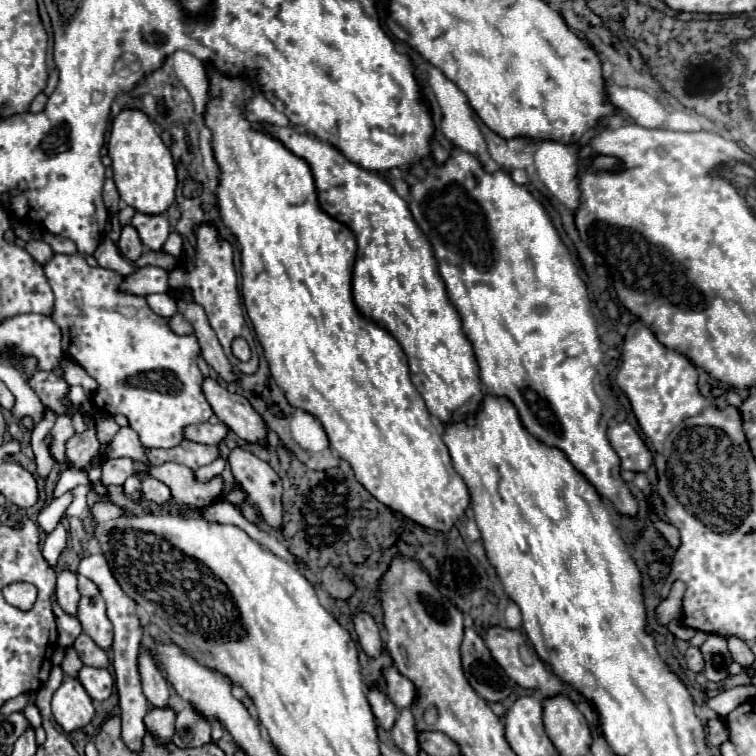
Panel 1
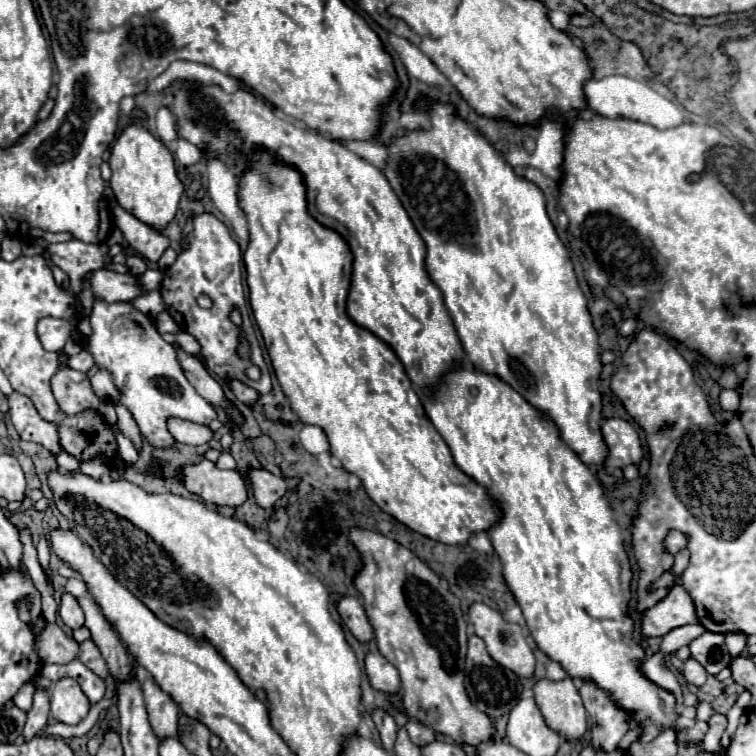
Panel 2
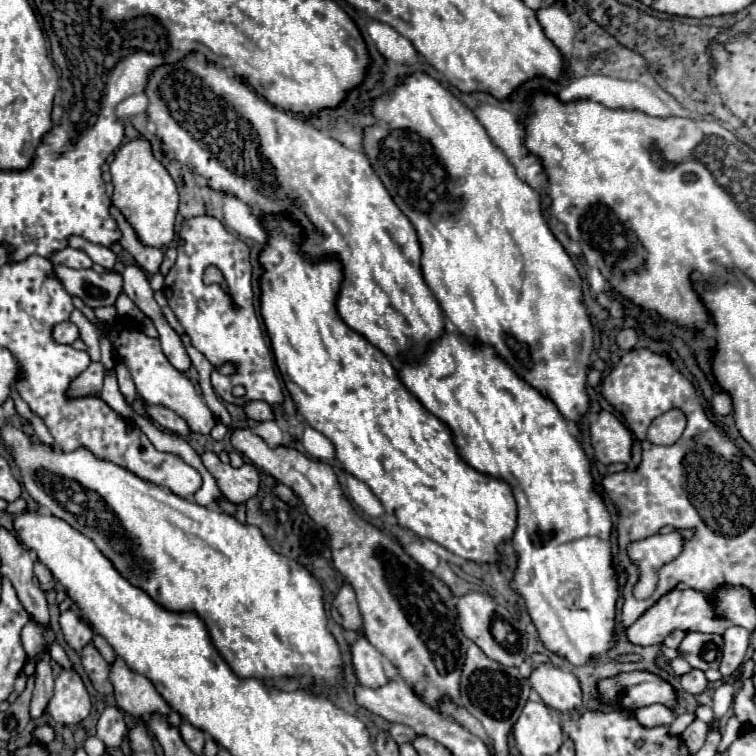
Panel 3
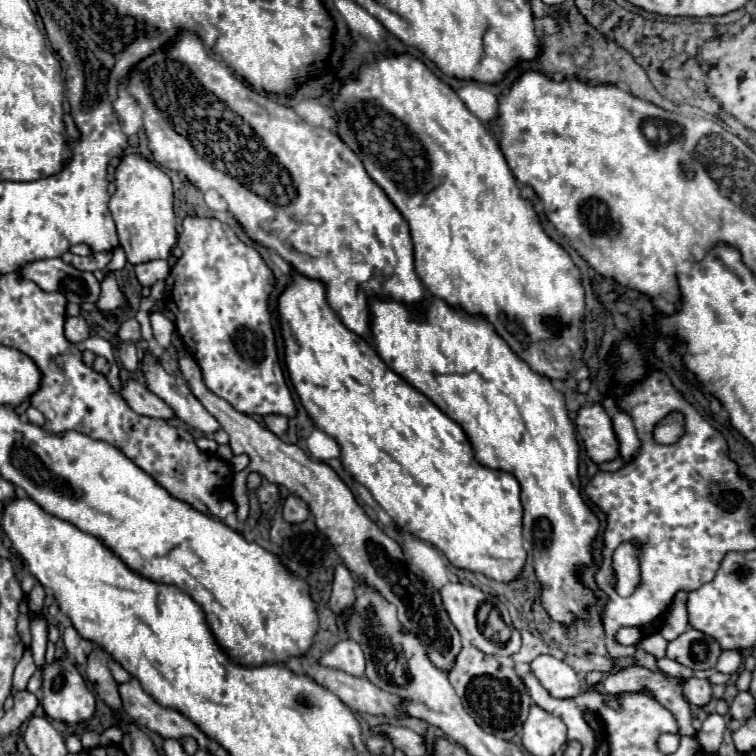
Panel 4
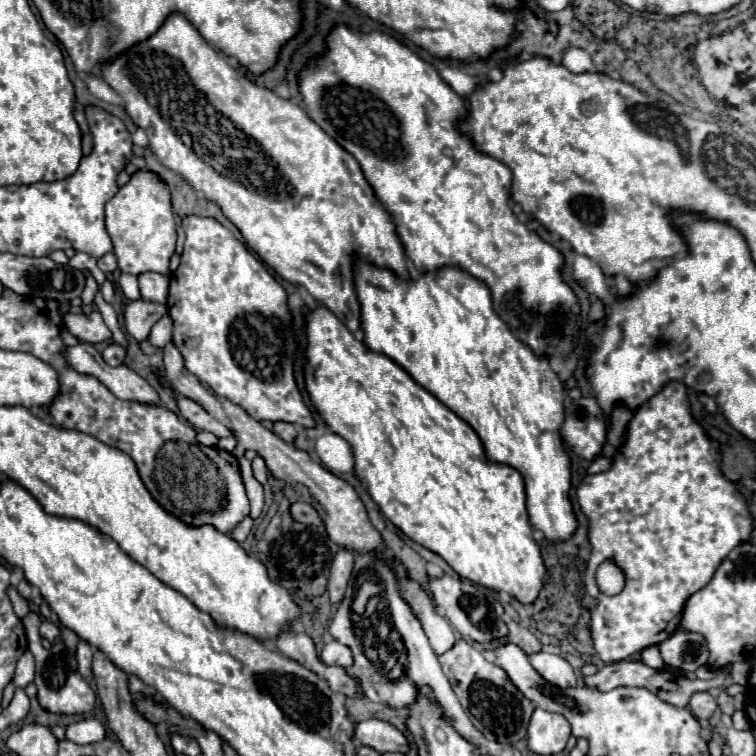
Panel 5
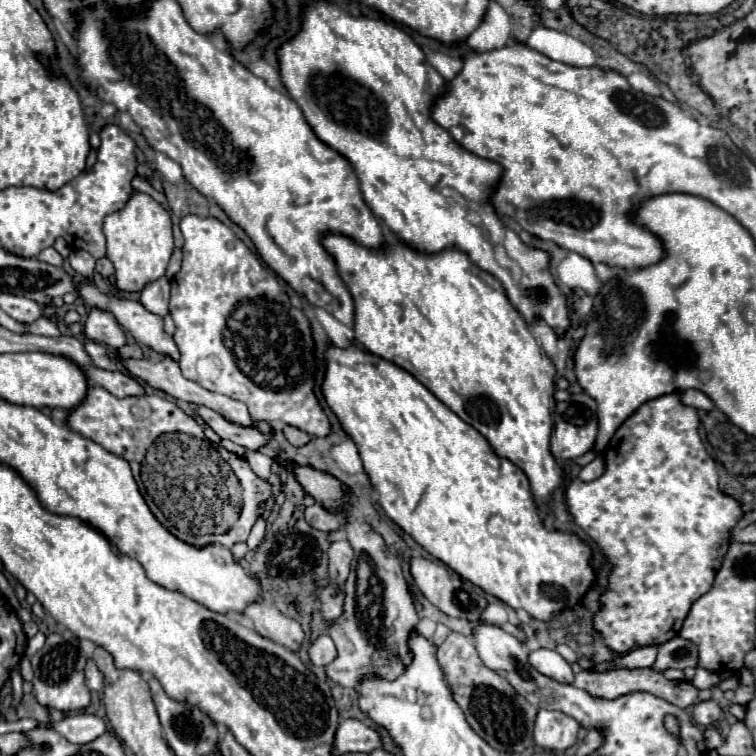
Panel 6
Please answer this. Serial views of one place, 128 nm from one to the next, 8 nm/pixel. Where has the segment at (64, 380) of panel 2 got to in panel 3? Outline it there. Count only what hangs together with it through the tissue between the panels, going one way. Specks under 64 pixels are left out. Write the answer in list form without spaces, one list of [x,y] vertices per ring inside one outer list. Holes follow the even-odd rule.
[[[90,362],[90,366],[76,378],[76,384],[72,384],[72,396],[84,396],[84,394],[100,394],[104,382],[104,364],[102,362]]]

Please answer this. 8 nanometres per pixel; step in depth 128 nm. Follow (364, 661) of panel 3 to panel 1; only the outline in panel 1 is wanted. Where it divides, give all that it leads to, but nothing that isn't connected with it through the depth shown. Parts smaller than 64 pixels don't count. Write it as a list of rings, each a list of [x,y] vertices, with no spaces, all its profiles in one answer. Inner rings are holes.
[[[386,666],[382,668],[382,678],[386,682],[386,692],[388,692],[388,698],[402,710],[402,708],[408,708],[416,696],[416,688],[414,684],[404,678],[394,666]]]

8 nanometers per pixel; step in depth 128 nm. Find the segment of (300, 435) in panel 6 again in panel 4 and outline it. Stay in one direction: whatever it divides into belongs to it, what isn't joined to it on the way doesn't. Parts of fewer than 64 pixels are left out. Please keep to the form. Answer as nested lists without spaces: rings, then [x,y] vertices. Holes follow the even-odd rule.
[[[270,414],[264,418],[266,426],[270,432],[274,432],[276,436],[284,436],[288,432],[288,420],[284,416],[276,416],[276,414]]]

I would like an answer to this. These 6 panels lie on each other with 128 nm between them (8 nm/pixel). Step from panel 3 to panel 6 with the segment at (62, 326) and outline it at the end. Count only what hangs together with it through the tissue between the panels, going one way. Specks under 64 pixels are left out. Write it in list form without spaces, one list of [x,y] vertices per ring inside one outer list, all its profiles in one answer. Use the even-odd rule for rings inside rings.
[[[92,308],[84,324],[84,336],[88,340],[106,344],[110,348],[122,348],[126,344],[126,334],[112,314]]]

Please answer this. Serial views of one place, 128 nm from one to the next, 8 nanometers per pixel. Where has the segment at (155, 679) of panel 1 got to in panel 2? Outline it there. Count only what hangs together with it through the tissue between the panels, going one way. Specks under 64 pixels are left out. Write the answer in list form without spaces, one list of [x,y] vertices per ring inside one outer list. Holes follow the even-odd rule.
[[[152,678],[144,680],[142,692],[154,734],[160,740],[178,738],[178,706],[174,704],[174,700],[166,692],[162,692]]]

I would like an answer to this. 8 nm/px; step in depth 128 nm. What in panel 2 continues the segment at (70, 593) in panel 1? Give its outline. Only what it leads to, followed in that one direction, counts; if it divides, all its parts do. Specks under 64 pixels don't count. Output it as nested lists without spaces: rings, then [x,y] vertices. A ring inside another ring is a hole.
[[[64,594],[62,596],[62,604],[60,604],[60,610],[58,610],[62,622],[70,628],[70,630],[78,630],[84,626],[84,612],[82,608],[78,606],[76,598],[70,596],[70,594]]]

